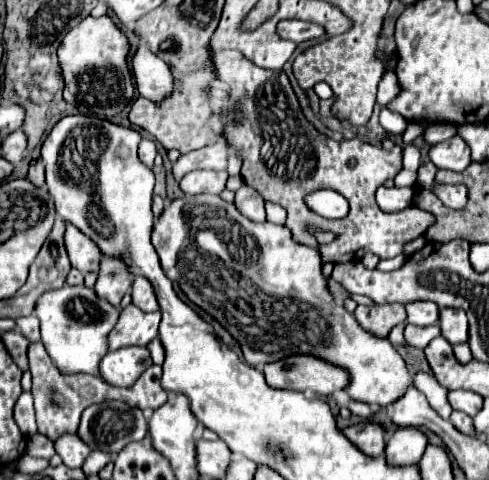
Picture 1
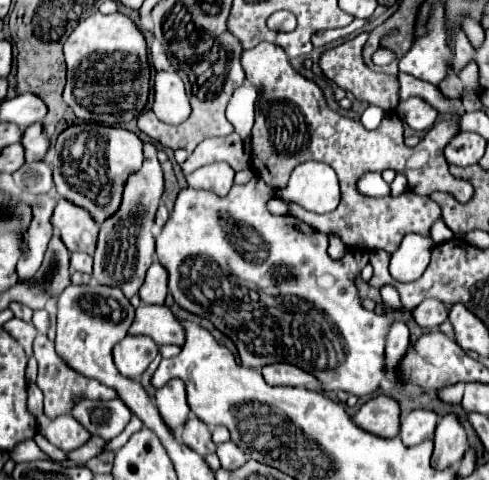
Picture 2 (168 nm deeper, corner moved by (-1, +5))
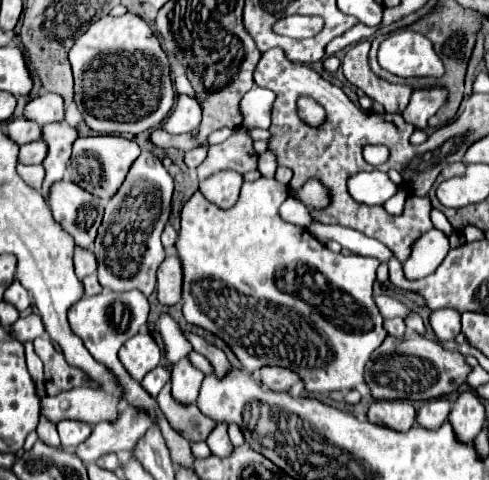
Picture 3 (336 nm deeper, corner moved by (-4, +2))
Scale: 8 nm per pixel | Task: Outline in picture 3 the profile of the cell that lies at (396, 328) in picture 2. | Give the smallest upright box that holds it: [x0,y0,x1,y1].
[384,318,406,338]

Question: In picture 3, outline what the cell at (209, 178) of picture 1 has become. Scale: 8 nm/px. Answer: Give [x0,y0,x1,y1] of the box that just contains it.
[200,170,242,208]

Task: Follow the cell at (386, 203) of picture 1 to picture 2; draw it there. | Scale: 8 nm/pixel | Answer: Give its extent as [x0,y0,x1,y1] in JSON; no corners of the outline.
[357,173,389,197]

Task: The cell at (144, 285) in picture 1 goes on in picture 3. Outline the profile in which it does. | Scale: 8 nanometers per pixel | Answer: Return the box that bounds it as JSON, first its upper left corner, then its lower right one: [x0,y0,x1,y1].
[156,254,182,304]

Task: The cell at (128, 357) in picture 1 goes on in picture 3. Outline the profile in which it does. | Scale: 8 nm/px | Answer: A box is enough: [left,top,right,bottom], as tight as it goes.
[118,330,162,382]

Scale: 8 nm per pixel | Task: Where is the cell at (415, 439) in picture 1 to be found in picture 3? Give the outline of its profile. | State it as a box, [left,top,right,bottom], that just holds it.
[416,398,450,430]

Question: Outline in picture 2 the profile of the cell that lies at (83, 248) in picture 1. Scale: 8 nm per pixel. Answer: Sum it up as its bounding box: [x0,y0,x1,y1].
[51,199,99,255]

